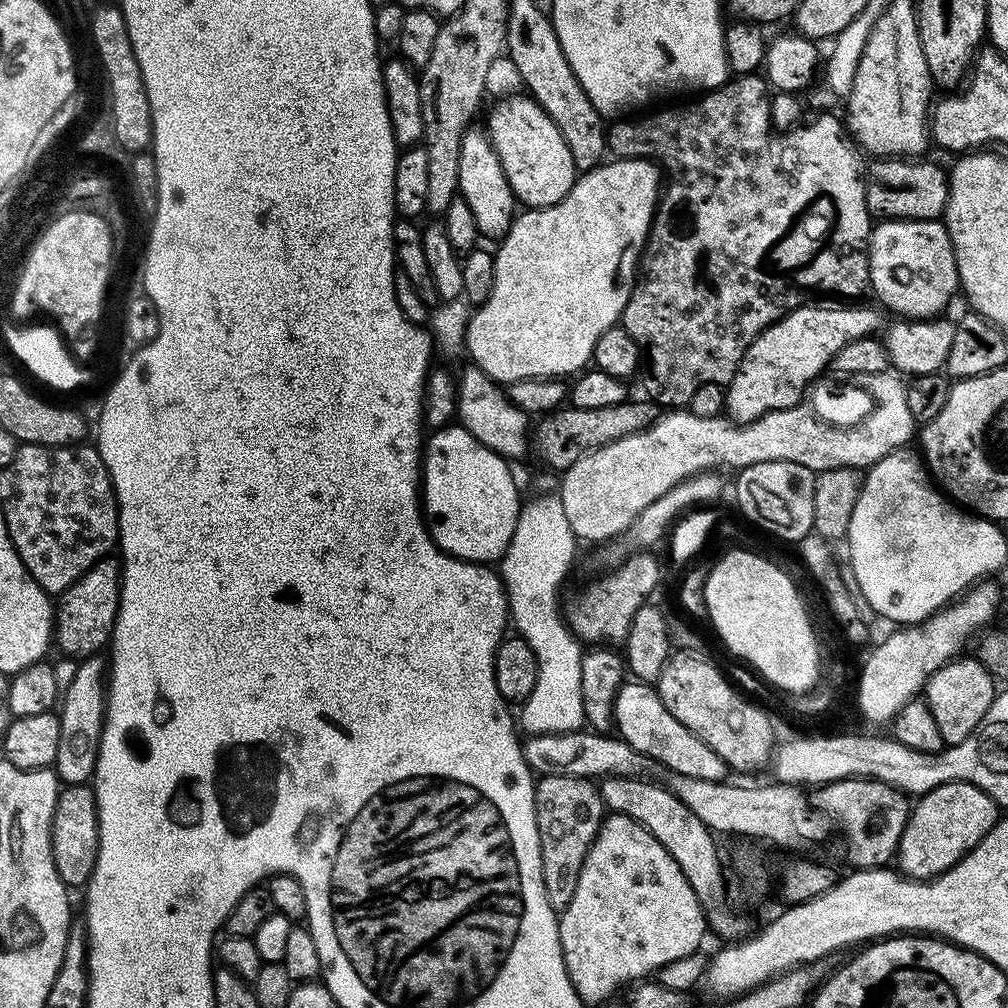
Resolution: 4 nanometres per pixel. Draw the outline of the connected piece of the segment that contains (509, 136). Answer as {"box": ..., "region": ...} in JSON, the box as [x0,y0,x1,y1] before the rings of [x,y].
{"box":[486,94,578,209],"region":[[[521,94],[498,101],[488,112],[486,131],[502,162],[510,190],[521,205],[529,209],[549,208],[570,194],[578,175],[574,158],[570,158],[570,146],[566,146],[566,138],[562,138],[550,114],[531,96]]]}

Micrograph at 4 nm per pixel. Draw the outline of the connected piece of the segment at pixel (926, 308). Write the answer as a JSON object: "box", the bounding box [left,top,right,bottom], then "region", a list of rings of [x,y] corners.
{"box":[868,220,960,318],"region":[[[880,220],[872,229],[872,238],[868,242],[868,269],[870,270],[870,278],[872,279],[872,292],[877,296],[890,311],[896,312],[900,318],[936,318],[941,315],[940,312],[952,300],[952,295],[957,295],[960,288],[960,275],[958,274],[958,266],[954,258],[954,250],[950,242],[950,234],[940,220]]]}

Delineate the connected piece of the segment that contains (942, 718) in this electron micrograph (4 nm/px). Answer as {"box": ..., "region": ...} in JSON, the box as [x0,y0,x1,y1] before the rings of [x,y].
{"box":[922,658,998,745],"region":[[[957,658],[942,666],[928,677],[922,689],[922,699],[928,705],[945,745],[957,744],[970,738],[978,722],[986,718],[986,710],[990,710],[998,691],[997,681],[979,658],[964,659]]]}

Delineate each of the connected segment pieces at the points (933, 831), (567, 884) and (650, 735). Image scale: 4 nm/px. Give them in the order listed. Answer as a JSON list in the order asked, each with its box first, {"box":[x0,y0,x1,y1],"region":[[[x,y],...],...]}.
[{"box":[899,780,996,880],"region":[[[955,780],[930,790],[915,801],[900,835],[899,871],[913,880],[933,880],[950,870],[996,825],[996,804],[978,786]]]},{"box":[536,775,605,914],"region":[[[554,775],[540,776],[536,780],[536,825],[542,854],[542,882],[546,886],[546,898],[558,914],[570,906],[570,898],[574,898],[574,890],[578,890],[582,862],[586,862],[586,854],[605,815],[604,800],[593,781]]]},{"box":[615,682,729,780],"region":[[[625,682],[620,685],[616,699],[615,731],[634,750],[654,758],[668,772],[686,774],[686,778],[703,780],[724,780],[729,775],[728,764],[695,736],[666,706],[660,701],[659,691],[648,682]]]}]

